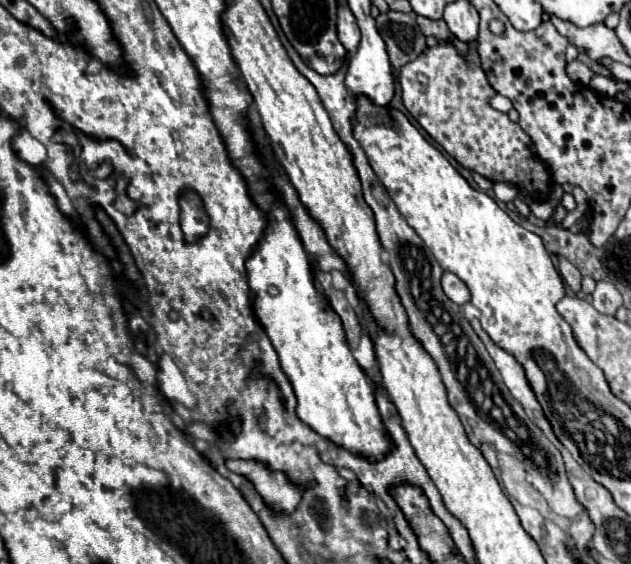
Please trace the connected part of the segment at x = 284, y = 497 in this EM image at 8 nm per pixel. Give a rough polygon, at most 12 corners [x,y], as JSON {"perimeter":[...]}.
{"perimeter":[[227,460],[265,504],[293,512],[303,488],[255,460]]}

